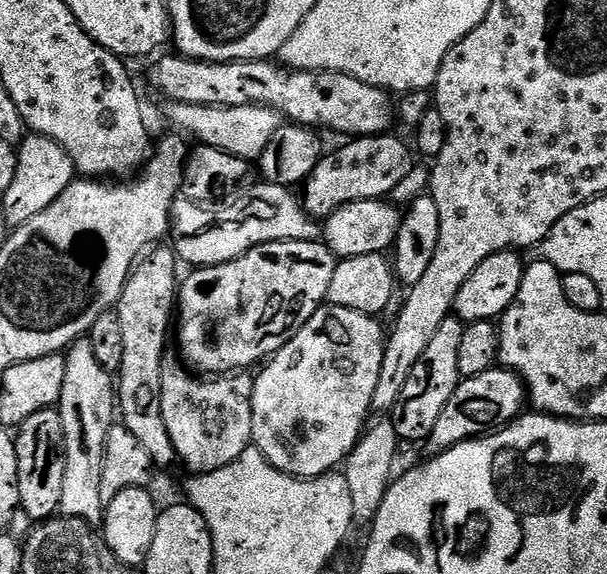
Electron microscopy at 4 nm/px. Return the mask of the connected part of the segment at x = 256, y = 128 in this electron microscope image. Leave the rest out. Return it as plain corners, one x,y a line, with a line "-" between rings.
177,105
167,106
168,117
185,134
193,133
197,142
213,145
235,157
258,159
262,151
277,136
282,117
277,110
262,105
242,105
224,109
221,105

